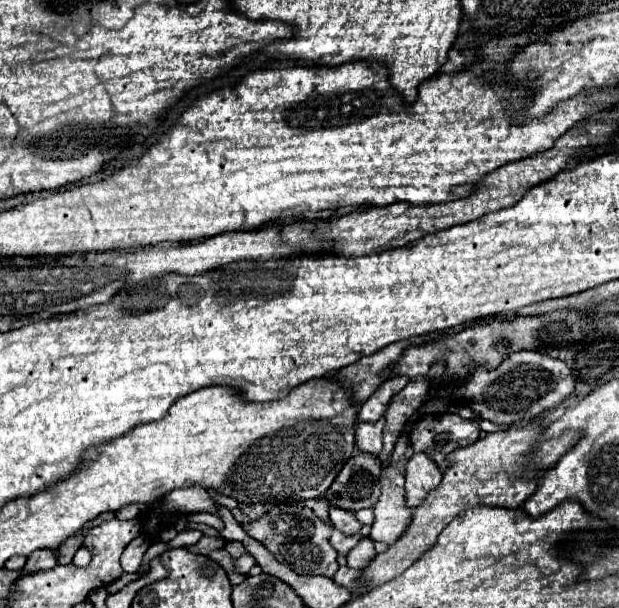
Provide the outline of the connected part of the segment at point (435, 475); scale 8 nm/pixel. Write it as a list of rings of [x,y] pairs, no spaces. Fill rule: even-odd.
[[[413,454],[413,458],[407,462],[407,476],[405,476],[405,492],[407,492],[407,504],[411,508],[417,508],[425,496],[441,484],[443,472],[439,466],[425,454]]]

